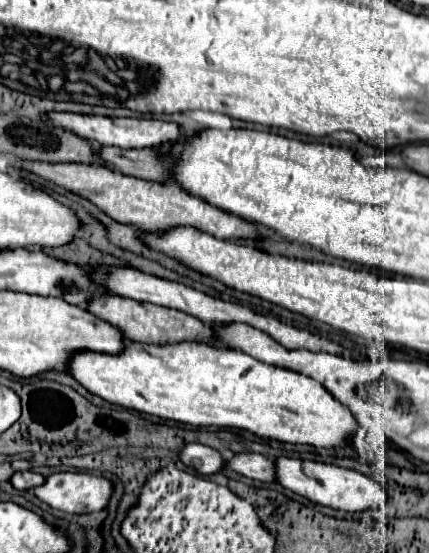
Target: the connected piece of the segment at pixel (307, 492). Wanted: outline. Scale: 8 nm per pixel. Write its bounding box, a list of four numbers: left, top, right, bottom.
[275,458,389,512]

